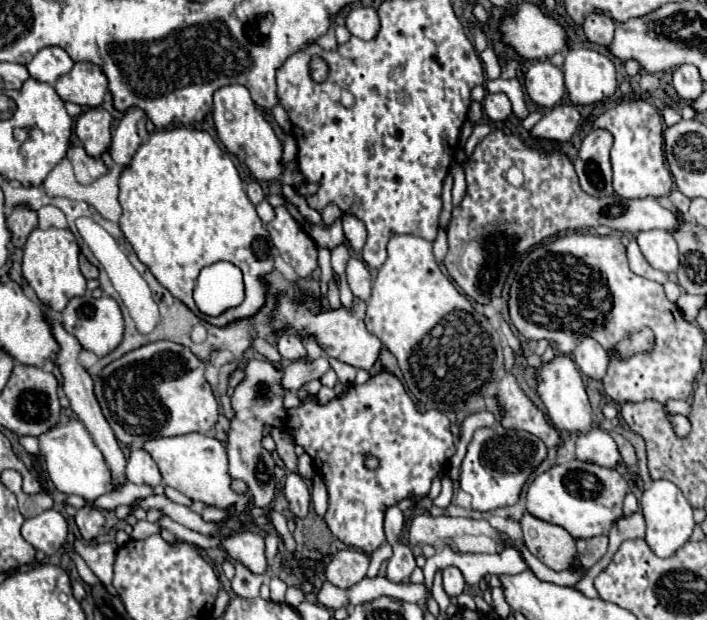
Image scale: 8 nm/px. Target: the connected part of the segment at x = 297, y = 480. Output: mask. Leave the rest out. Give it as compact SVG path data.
M287 473L285 487L283 487L285 499L291 505L291 511L295 517L305 517L311 505L311 493L307 481L299 473Z

